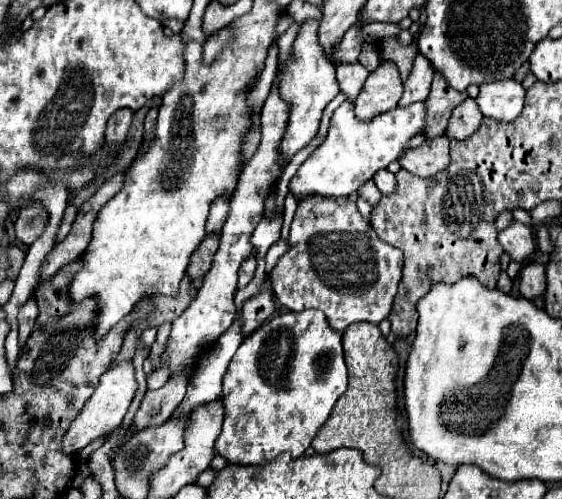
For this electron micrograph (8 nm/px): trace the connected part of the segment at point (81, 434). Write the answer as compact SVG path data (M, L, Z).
M121 362L111 366L99 380L99 386L95 388L95 392L91 394L91 398L85 402L83 410L79 412L79 416L71 422L63 442L61 442L61 452L71 456L75 452L79 452L81 448L89 446L93 440L111 434L113 430L117 430L121 426L123 416L129 410L129 404L133 400L137 392L137 380L135 380L135 368L131 362Z

